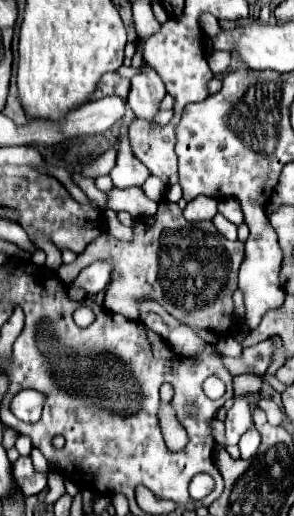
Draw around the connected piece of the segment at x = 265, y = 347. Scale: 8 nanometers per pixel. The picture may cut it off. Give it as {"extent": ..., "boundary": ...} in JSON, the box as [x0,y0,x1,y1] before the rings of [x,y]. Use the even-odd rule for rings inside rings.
{"extent":[224,339,274,376],"boundary":[[[266,339],[254,347],[248,347],[244,349],[242,357],[231,358],[224,357],[224,365],[228,367],[228,371],[232,373],[232,376],[237,376],[238,373],[246,373],[246,371],[258,371],[258,373],[266,373],[270,361],[272,361],[272,355],[274,355],[274,341],[272,339]]]}

